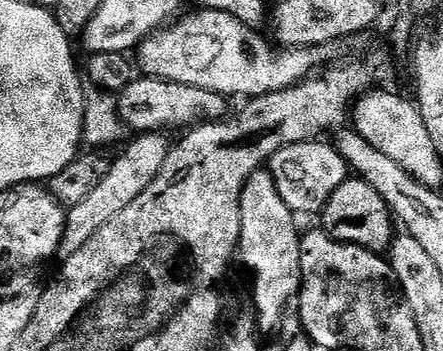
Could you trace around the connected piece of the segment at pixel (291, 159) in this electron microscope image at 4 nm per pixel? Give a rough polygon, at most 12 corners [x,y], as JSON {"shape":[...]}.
{"shape":[[327,140],[299,141],[270,162],[296,215],[319,214],[349,180]]}

